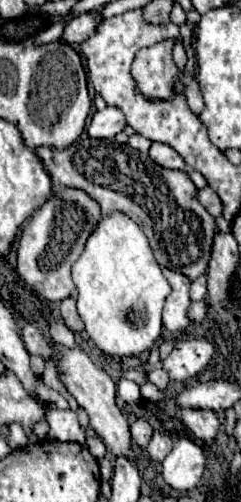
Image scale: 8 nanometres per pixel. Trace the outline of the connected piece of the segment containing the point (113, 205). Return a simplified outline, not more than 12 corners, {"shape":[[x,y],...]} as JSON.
{"shape":[[117,141],[42,146],[53,185],[127,213],[161,267],[205,273],[215,217],[185,171]]}

